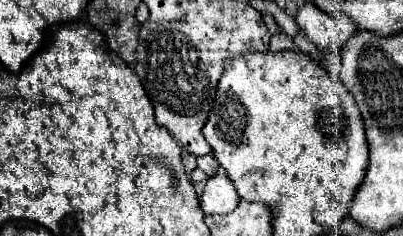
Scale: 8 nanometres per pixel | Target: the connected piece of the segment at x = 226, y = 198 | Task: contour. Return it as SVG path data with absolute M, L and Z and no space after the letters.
M224 172L210 176L200 196L200 208L204 214L228 214L238 206L238 202L240 198L236 194L236 188Z

